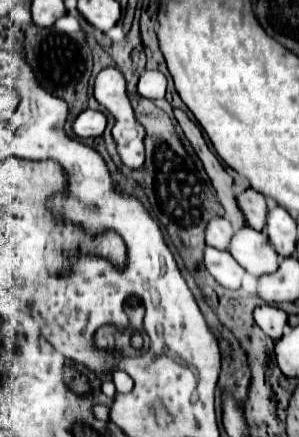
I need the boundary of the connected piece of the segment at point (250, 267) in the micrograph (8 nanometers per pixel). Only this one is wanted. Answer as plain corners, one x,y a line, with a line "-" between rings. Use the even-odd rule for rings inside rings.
244,227
236,231
230,243
230,255
254,277
274,273
280,265
278,253
272,249
264,231

